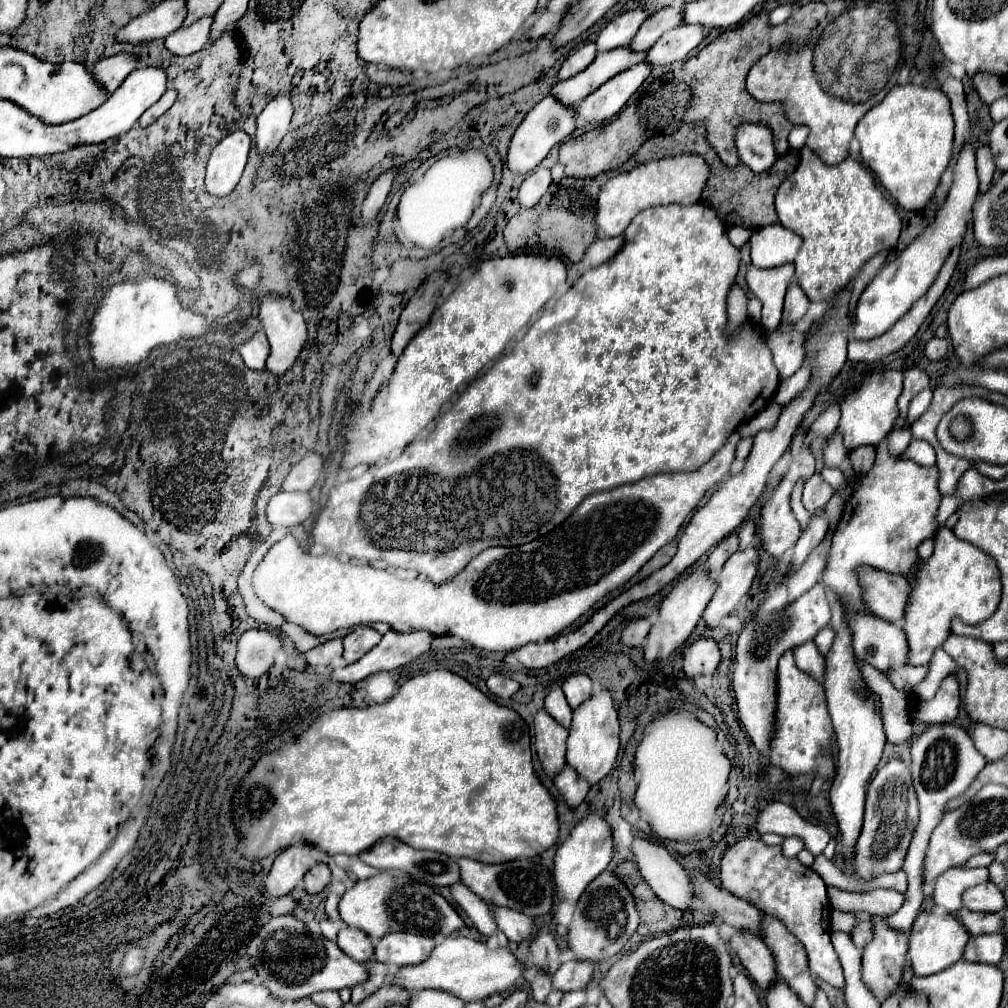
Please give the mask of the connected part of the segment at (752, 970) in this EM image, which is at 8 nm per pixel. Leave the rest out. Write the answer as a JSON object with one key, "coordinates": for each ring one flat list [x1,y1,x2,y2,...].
{"coordinates":[[736,931,730,939,730,949,740,957,744,969,762,989,768,989,772,981,778,977,772,953,768,951,760,935,752,935,748,931]]}

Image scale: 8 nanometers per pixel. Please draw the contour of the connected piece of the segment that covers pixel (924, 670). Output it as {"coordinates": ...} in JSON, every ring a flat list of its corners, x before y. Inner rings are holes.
{"coordinates":[[905,666,900,670,894,671,890,681,896,689,904,689,910,691,914,685,918,685,928,673,928,666]]}

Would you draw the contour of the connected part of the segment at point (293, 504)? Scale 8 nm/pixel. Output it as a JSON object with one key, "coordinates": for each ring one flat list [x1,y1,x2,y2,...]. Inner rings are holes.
{"coordinates":[[282,491,268,503,268,521,272,525,300,525,314,511,314,501,306,491]]}

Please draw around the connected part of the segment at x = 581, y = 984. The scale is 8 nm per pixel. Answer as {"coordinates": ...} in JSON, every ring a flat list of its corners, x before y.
{"coordinates":[[566,961,552,977,552,987,556,991,576,991,586,989,592,979,592,965,590,963,574,963]]}

